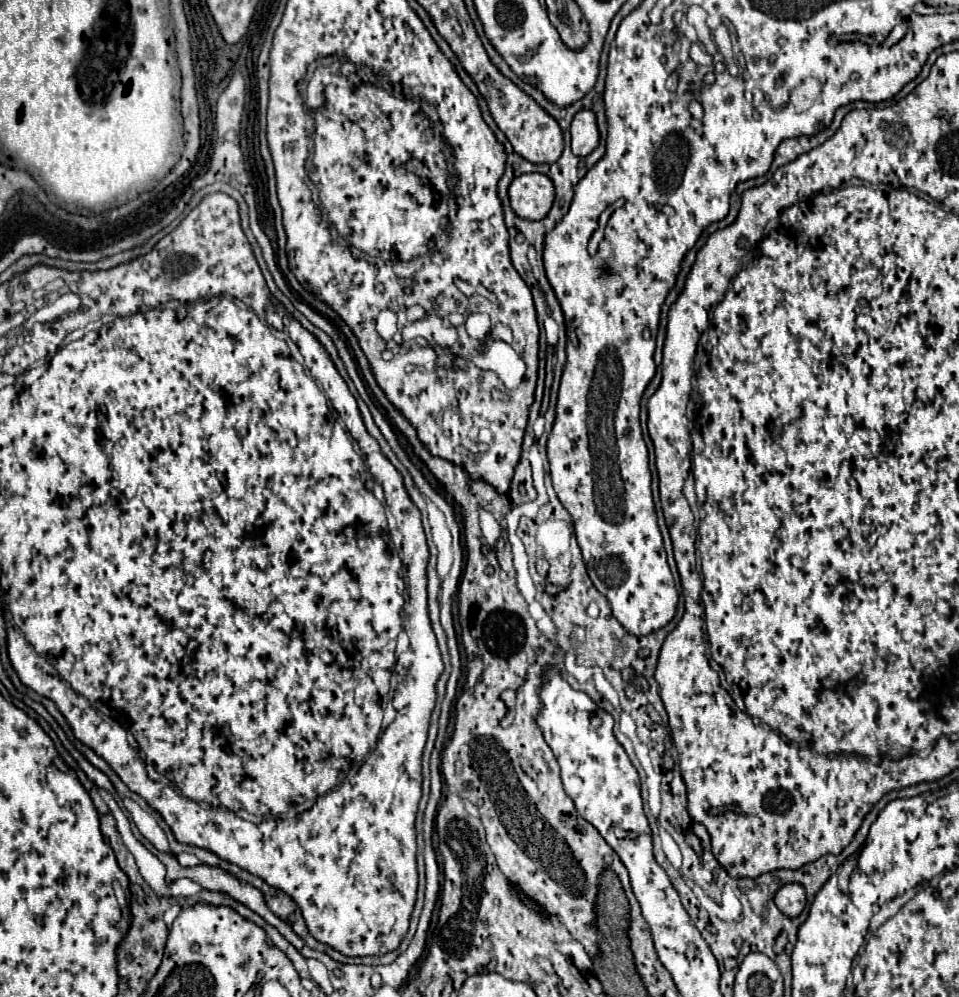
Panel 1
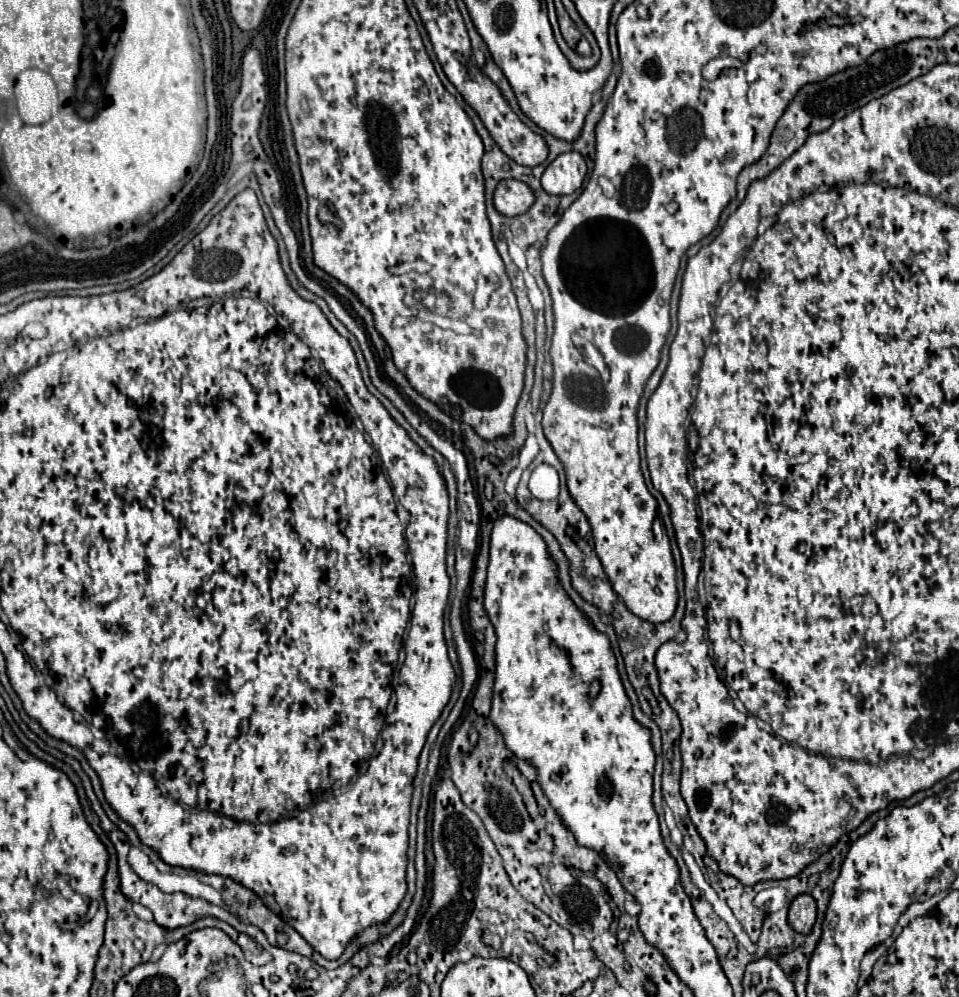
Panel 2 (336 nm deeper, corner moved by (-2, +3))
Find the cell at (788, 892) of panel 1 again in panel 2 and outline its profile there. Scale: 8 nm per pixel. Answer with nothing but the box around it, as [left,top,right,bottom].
[789,894,817,934]

